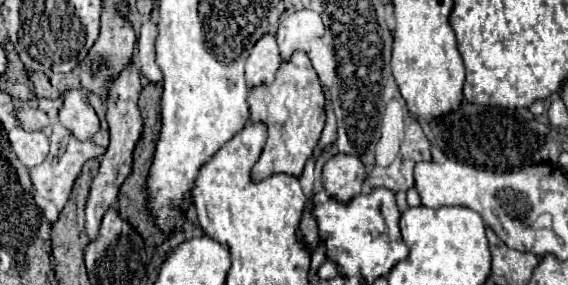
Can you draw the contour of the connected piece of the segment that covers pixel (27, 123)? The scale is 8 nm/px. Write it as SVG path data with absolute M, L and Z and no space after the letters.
M38 108L18 110L16 116L18 116L18 120L20 120L20 126L26 128L26 130L44 130L44 128L50 124L48 116L46 116L42 110L38 110Z

